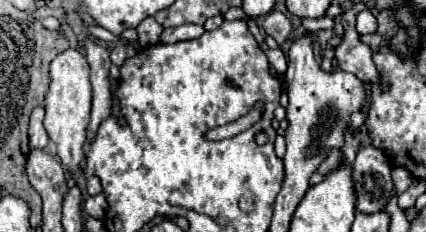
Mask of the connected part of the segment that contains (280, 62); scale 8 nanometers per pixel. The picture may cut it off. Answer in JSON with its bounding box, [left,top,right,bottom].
[259,42,288,74]

